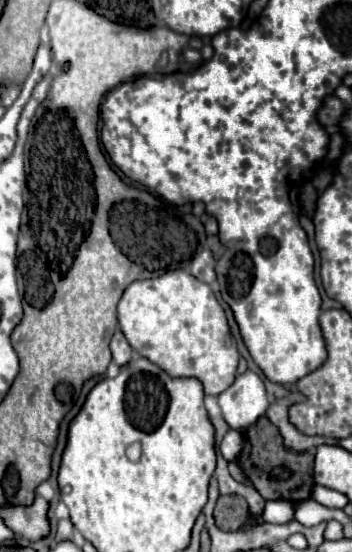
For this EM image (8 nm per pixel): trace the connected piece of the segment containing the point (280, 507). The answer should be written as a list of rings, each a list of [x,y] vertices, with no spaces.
[[[268,501],[262,519],[268,523],[288,523],[294,519],[294,509],[290,501]]]

